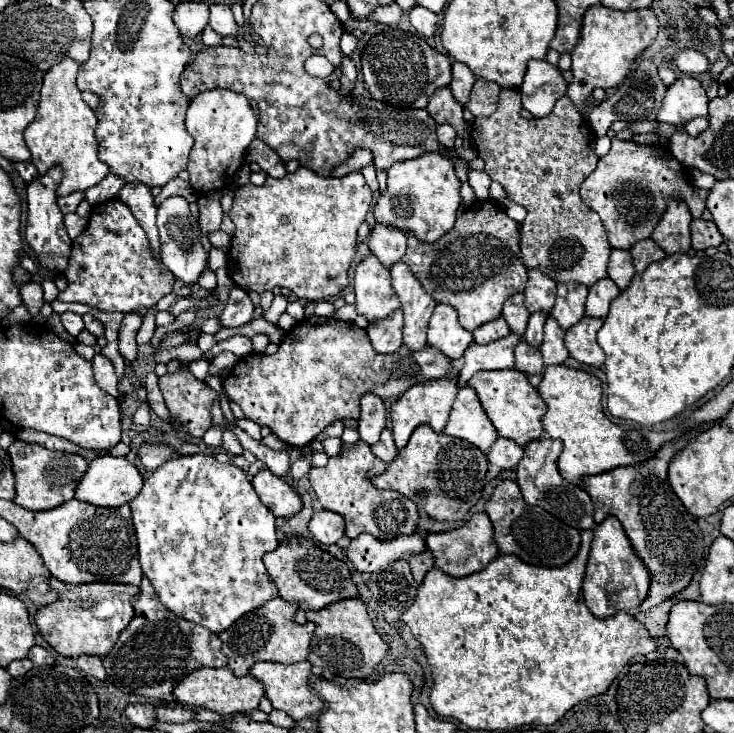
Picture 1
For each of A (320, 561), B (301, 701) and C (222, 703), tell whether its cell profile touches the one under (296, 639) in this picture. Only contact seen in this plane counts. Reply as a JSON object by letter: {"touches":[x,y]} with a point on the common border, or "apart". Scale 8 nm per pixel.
{"A":{"touches":[296,611]},"B":{"touches":[276,662]},"C":{"touches":[236,674]}}

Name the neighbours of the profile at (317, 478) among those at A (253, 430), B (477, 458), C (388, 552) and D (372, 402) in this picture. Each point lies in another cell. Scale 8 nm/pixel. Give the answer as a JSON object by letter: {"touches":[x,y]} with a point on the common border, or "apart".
{"A":"apart","B":{"touches":[397,491]},"C":{"touches":[384,539]},"D":{"touches":[366,442]}}

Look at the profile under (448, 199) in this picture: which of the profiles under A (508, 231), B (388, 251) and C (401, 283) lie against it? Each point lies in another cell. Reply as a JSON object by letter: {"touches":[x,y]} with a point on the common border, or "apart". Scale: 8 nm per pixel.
{"A":{"touches":[436,239]},"B":{"touches":[391,226]},"C":"apart"}

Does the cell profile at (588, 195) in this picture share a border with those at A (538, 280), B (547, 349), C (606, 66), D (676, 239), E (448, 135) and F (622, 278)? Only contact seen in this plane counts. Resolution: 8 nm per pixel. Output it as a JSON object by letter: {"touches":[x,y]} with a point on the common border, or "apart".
{"A":"apart","B":"apart","C":"apart","D":{"touches":[666,207]},"E":"apart","F":{"touches":[620,249]}}

